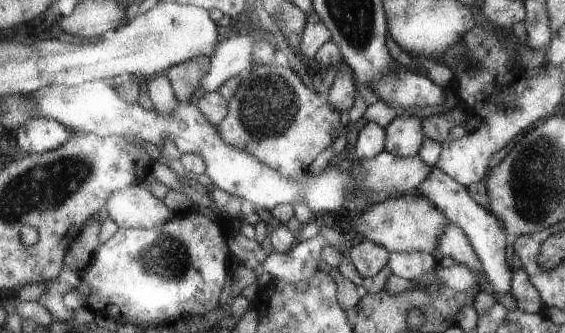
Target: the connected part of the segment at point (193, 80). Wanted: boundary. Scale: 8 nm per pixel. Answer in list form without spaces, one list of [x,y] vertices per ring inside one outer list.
[[[206,56],[189,57],[167,71],[168,79],[182,102],[192,103],[194,95],[201,93],[200,83],[210,69],[210,62]]]

